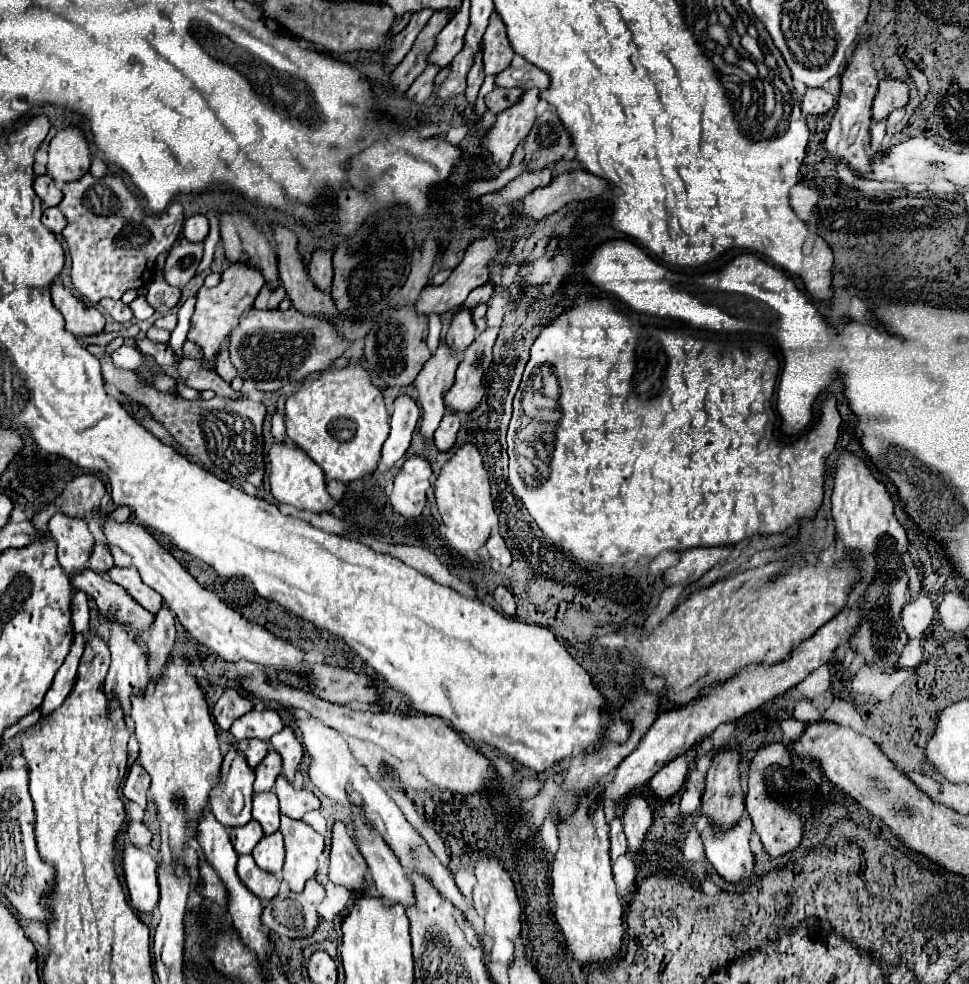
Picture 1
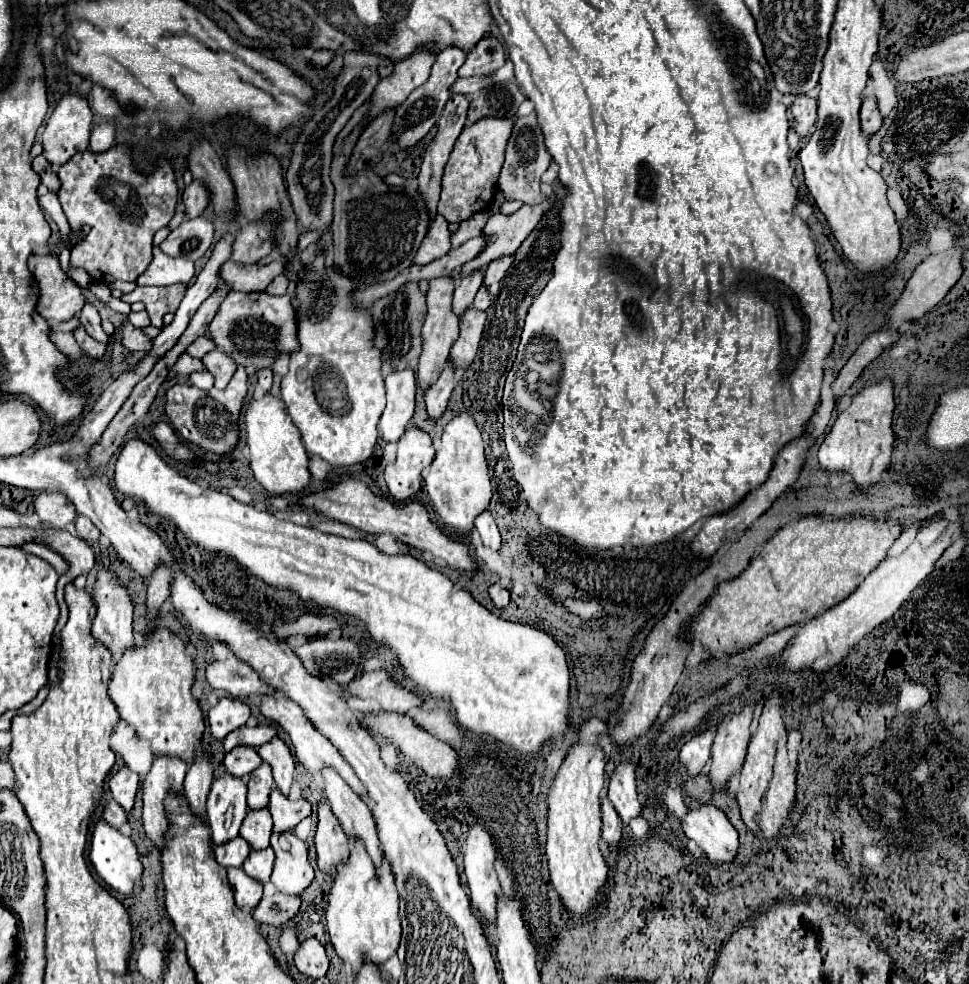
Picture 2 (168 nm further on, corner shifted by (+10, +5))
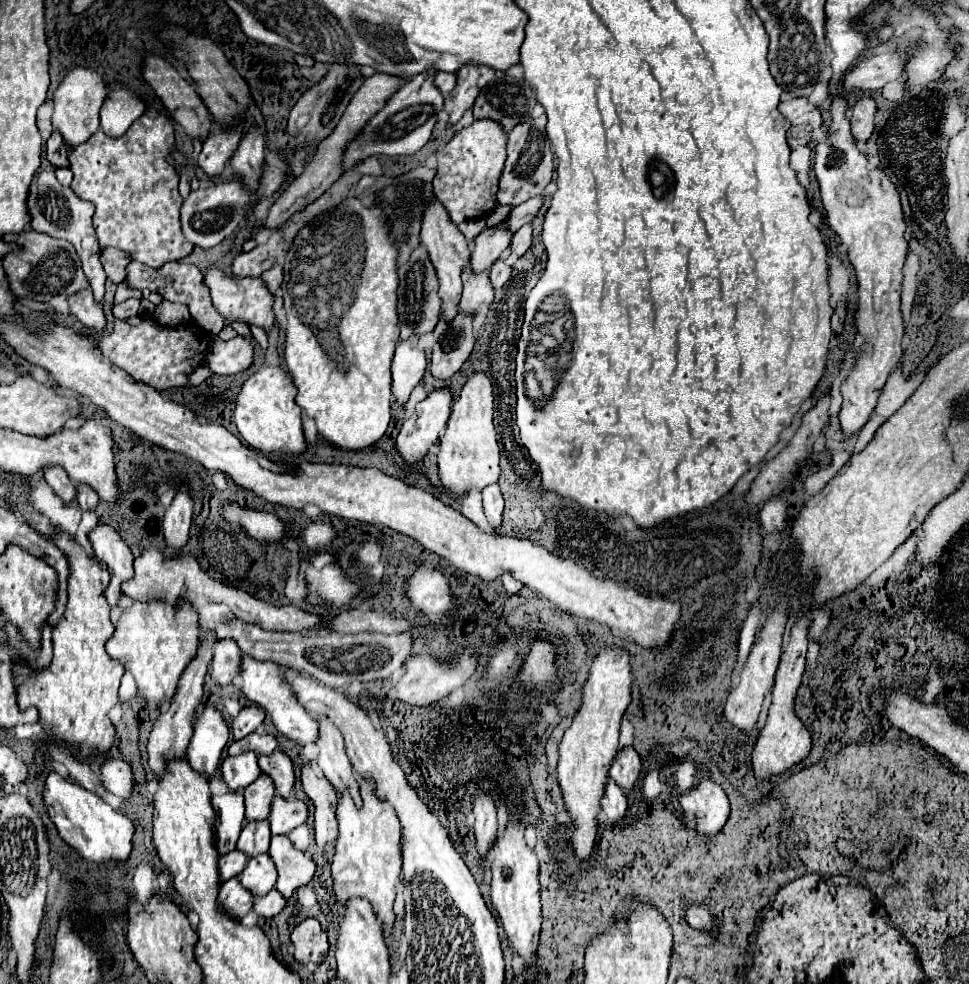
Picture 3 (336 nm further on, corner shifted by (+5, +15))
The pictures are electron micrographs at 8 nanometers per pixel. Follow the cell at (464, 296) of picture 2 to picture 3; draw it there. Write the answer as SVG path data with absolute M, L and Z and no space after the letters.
M497 224L483 230L475 238L475 250L471 254L471 266L475 272L487 270L511 244L513 234L509 232L507 224Z

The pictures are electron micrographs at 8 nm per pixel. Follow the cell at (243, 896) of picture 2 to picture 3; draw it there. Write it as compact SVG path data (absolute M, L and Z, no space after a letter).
M231 878L221 886L217 902L225 914L233 914L237 920L241 920L253 906L251 892L239 884L239 878Z

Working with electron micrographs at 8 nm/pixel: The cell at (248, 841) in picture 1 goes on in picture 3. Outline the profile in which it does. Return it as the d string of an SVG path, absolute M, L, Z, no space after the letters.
M233 850L233 852L225 854L225 856L221 856L219 862L217 862L219 876L221 876L221 884L225 880L233 878L233 876L239 876L243 872L245 864L247 864L247 856L243 852L239 852L239 850Z

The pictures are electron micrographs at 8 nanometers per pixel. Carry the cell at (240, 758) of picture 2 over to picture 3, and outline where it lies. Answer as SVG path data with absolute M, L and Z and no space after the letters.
M243 752L239 756L227 756L221 762L221 778L227 784L227 790L241 792L261 774L257 766L257 756L253 752Z

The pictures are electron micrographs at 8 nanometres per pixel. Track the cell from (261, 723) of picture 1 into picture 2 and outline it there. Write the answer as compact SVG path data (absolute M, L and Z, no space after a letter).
M258 724L258 726L242 726L240 730L234 730L228 734L228 738L222 740L224 750L232 750L238 744L248 744L248 746L262 746L264 742L272 740L276 736L276 728L272 724Z

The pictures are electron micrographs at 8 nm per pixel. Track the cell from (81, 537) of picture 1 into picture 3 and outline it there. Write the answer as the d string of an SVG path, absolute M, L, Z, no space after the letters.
M45 468L45 480L49 482L49 486L55 490L55 494L63 500L63 502L71 502L77 494L77 486L69 480L67 472L63 468Z

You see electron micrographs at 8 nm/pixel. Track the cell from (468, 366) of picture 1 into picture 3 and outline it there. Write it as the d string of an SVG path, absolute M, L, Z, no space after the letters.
M471 266L463 268L463 296L459 308L463 312L477 312L481 304L493 302L493 286L489 284L487 270L481 274L475 274Z

